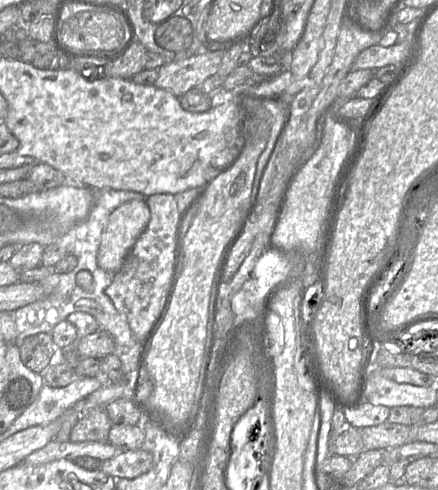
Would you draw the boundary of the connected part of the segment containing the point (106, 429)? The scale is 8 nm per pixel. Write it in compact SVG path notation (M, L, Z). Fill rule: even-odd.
M105 407L81 412L80 419L71 430L70 441L74 443L86 441L108 442L112 426L113 424L105 412Z

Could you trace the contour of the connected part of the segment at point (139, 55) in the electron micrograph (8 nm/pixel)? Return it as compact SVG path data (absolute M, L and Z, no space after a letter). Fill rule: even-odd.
M133 40L120 54L106 57L109 60L103 66L102 75L108 78L131 79L145 69L146 52L147 49L139 41Z

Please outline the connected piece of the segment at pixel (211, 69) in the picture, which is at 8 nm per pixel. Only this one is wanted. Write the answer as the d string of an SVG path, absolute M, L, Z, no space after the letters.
M208 51L187 59L165 63L158 71L155 86L181 97L189 90L200 87L210 76L217 73L223 51Z

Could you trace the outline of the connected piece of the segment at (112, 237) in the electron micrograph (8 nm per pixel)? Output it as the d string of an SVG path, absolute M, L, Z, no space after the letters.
M130 200L109 216L97 253L100 268L116 273L129 251L145 230L150 210L145 201Z

